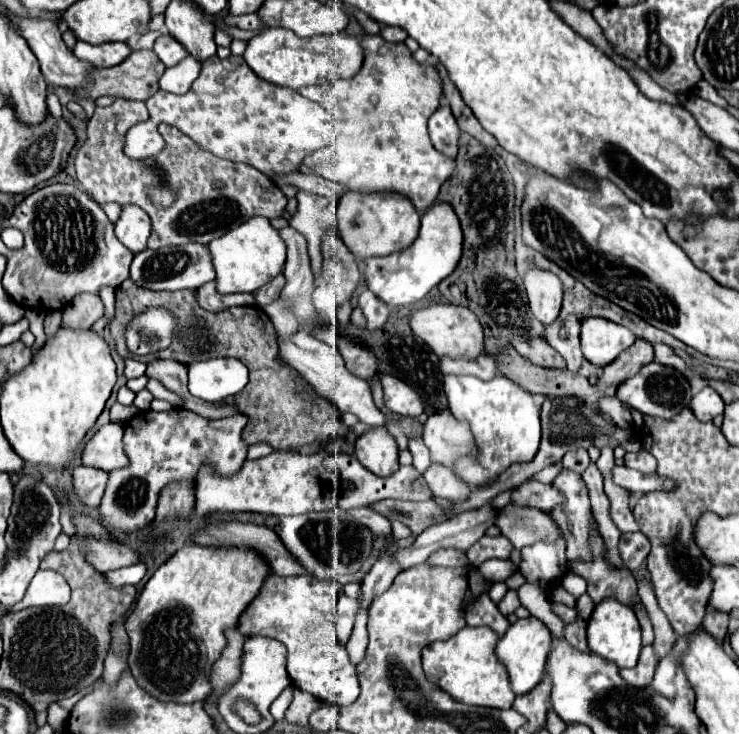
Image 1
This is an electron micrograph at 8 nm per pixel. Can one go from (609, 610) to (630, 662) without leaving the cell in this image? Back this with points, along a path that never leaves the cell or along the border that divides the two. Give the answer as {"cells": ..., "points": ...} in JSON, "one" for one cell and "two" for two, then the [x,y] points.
{"cells":"one","points":[[612,613],[624,648],[631,659]]}

